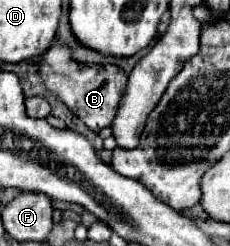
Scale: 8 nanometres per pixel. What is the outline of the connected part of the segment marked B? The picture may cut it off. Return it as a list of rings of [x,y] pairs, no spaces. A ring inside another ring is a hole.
[[[55,42],[45,56],[39,62],[39,70],[37,76],[43,80],[43,84],[47,86],[49,94],[53,94],[55,98],[59,98],[61,102],[65,102],[69,106],[69,110],[81,118],[93,132],[99,132],[105,126],[111,126],[121,98],[127,90],[127,72],[119,66],[113,64],[105,64],[105,66],[89,66],[83,62],[77,62],[73,58],[73,52],[69,46]]]

